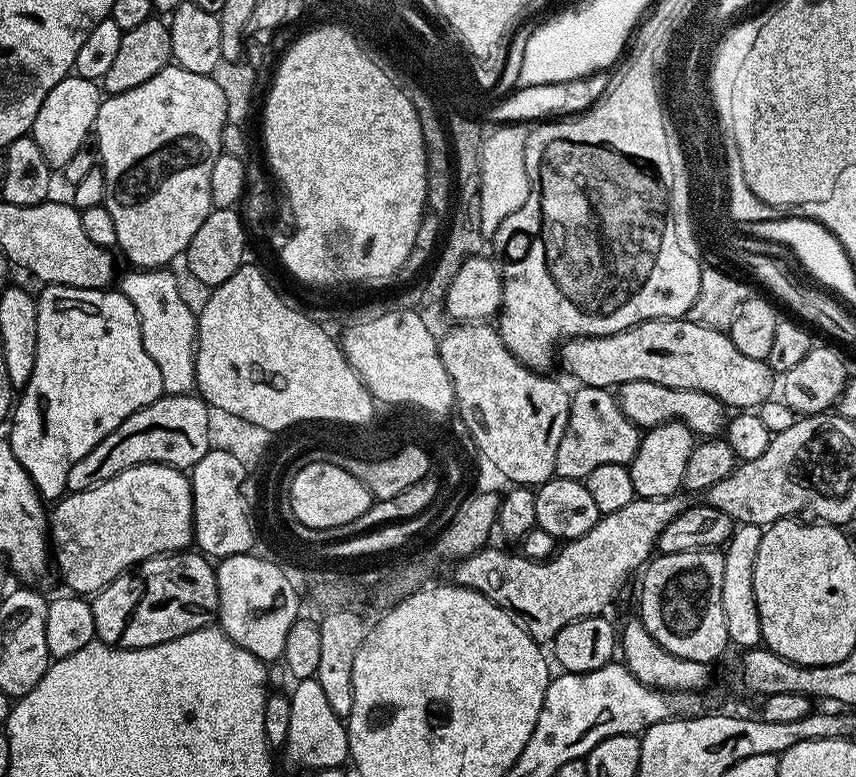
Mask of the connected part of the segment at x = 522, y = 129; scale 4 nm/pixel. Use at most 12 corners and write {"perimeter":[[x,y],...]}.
{"perimeter":[[524,122],[483,137],[481,234],[526,202]]}

